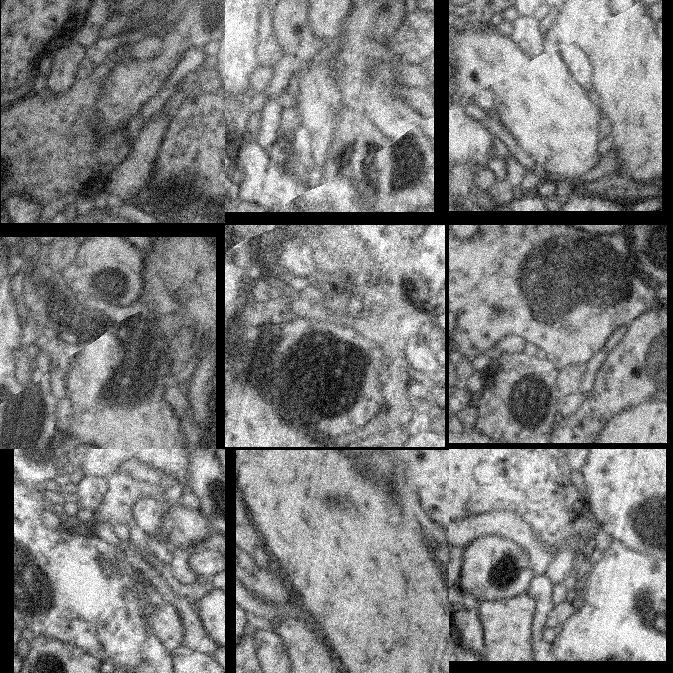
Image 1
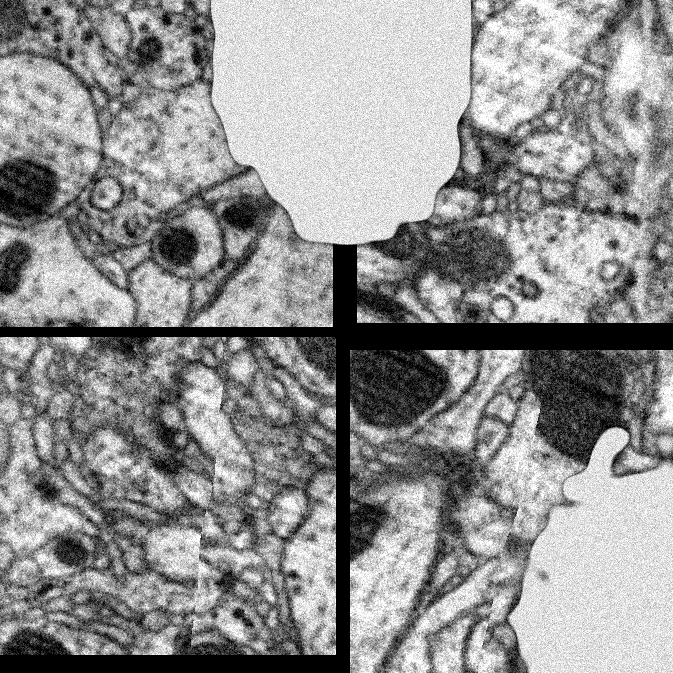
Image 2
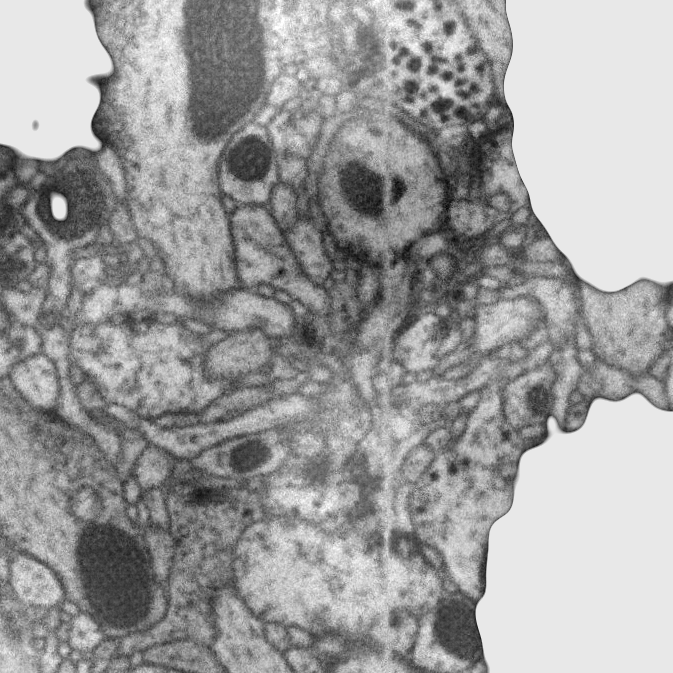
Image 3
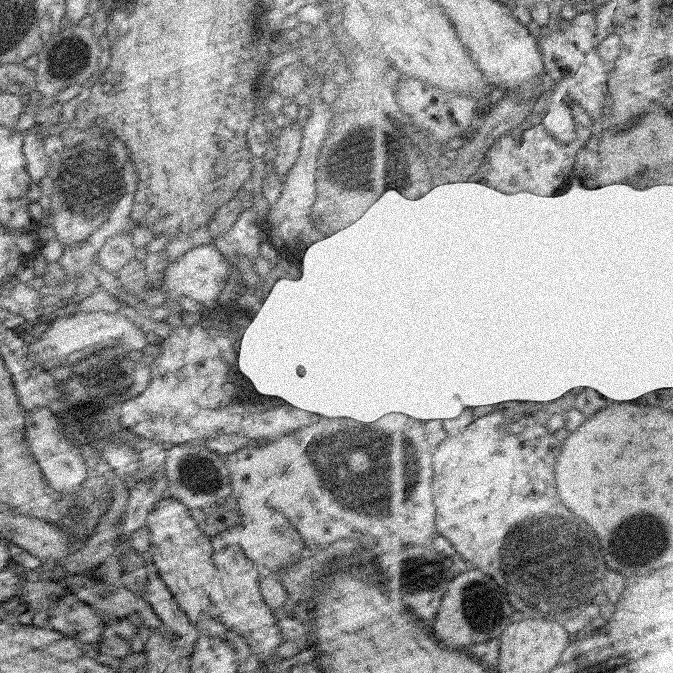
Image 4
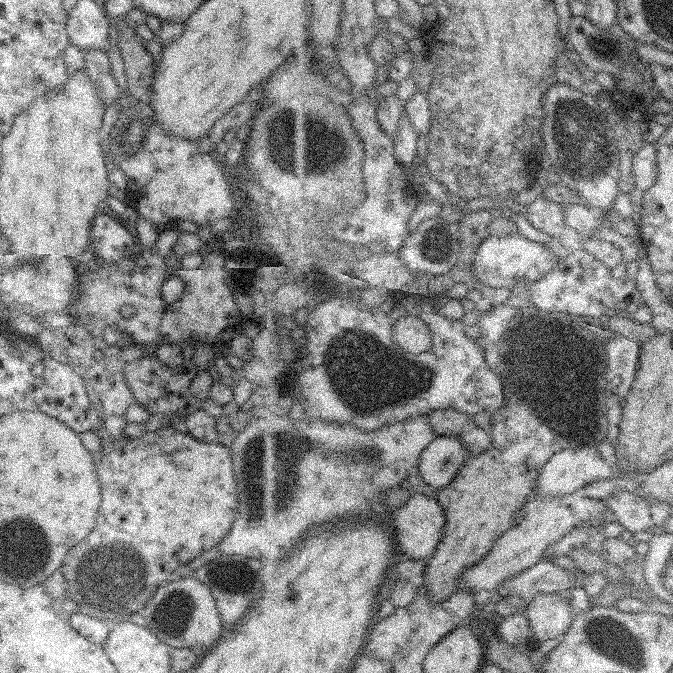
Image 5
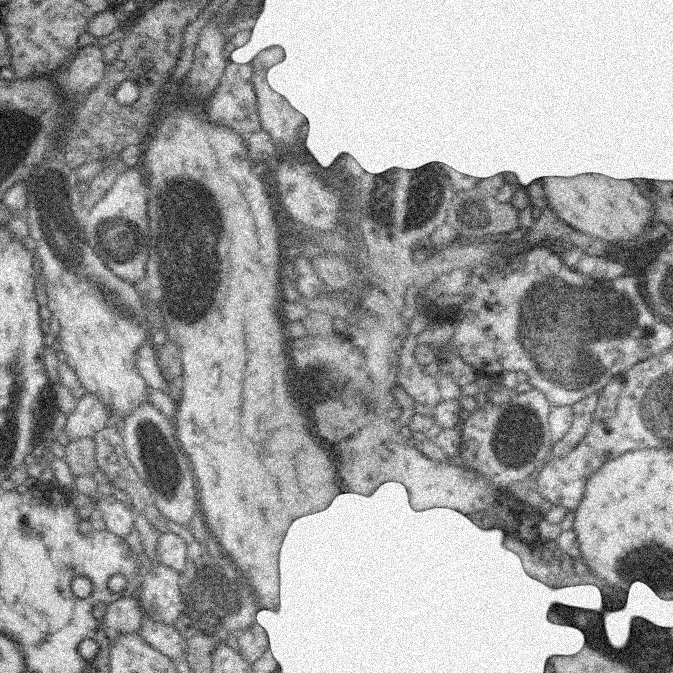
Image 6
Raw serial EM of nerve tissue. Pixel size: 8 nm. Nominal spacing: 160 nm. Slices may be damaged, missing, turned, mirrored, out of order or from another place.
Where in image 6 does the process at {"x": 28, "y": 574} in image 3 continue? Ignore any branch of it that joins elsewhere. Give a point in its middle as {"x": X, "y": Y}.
{"x": 123, "y": 617}

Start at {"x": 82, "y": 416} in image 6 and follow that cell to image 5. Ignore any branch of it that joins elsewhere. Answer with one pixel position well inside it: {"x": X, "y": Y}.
{"x": 632, "y": 513}

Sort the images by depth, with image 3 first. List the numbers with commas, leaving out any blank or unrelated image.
3, 4, 5, 2, 1, 6

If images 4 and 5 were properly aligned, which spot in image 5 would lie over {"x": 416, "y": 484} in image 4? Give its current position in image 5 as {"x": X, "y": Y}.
{"x": 249, "y": 495}

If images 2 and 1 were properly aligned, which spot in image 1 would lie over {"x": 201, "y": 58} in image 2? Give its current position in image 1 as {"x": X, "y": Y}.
{"x": 475, "y": 404}

